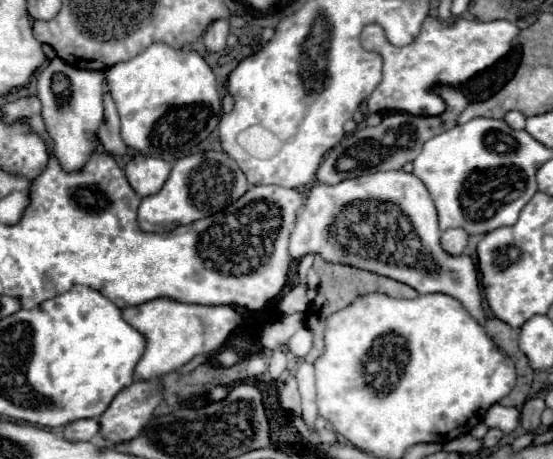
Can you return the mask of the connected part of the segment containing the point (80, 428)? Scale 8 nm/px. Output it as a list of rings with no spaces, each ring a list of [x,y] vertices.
[[[77,420],[71,422],[69,426],[65,426],[63,436],[71,442],[87,442],[93,436],[97,436],[97,420]]]

